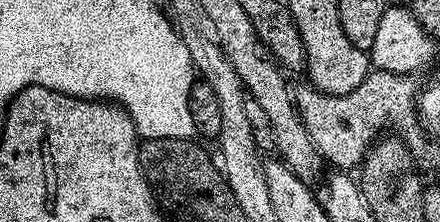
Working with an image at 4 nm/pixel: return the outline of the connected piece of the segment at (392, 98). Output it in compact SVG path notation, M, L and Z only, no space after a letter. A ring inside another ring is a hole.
M369 70L368 76L349 95L324 95L311 85L295 88L294 98L296 108L306 125L306 131L314 141L320 153L320 158L325 164L333 163L336 169L359 168L363 164L364 156L368 150L385 134L384 127L389 127L389 132L404 133L418 123L418 86L411 74L395 75L392 71Z

